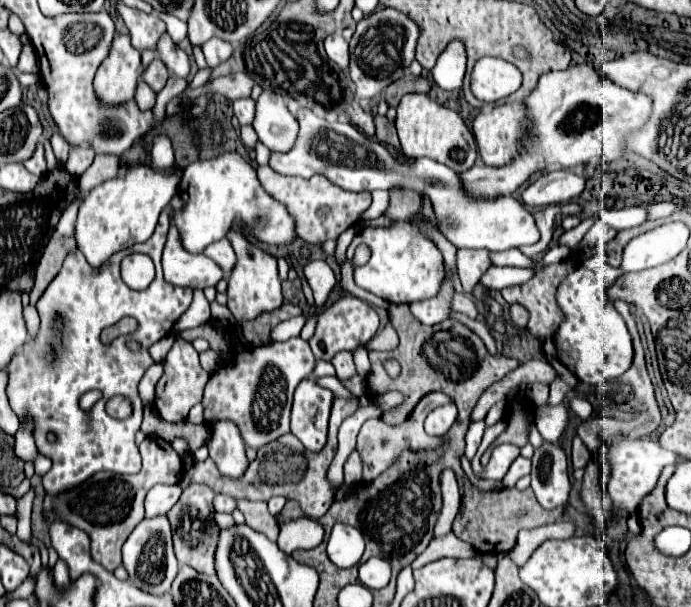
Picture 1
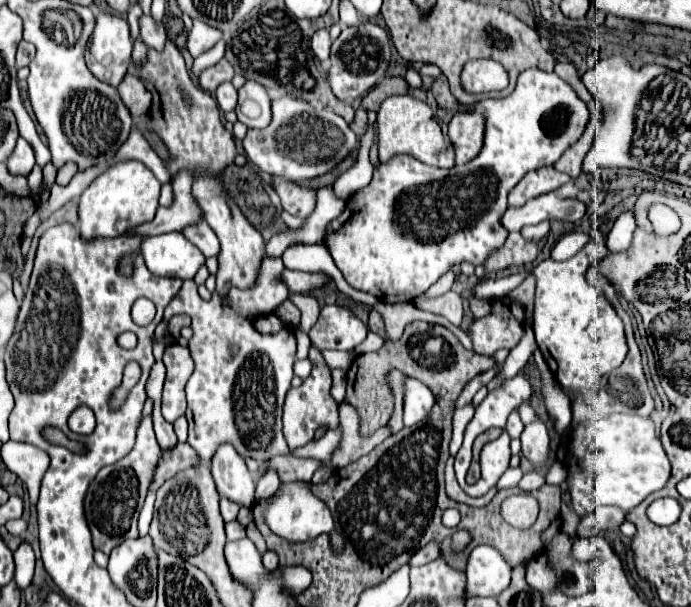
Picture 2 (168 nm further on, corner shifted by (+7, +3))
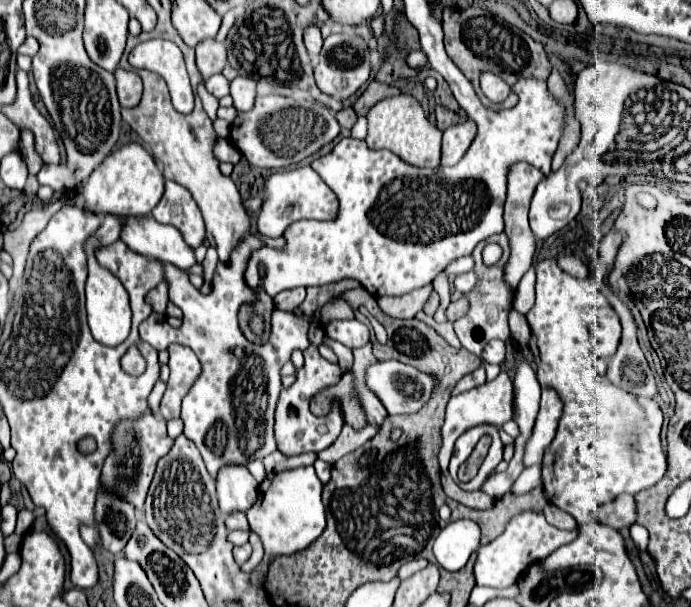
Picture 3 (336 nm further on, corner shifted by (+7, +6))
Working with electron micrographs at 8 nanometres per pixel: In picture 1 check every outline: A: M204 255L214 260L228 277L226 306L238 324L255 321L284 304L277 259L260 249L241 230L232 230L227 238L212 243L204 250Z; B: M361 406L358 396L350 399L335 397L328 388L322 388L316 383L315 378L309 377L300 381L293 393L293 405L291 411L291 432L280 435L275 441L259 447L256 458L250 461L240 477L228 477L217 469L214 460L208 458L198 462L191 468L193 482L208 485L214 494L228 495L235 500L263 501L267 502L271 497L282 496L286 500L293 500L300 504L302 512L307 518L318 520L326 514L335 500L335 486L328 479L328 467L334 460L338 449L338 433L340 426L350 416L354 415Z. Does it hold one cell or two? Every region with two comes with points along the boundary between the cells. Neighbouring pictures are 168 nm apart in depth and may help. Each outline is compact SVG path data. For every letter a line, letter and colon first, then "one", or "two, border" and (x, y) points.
A: two, border (228, 238), (236, 256), (235, 265), (228, 277)
B: two, border (334, 396), (330, 405), (327, 440), (320, 450), (314, 451), (306, 448), (291, 431)

